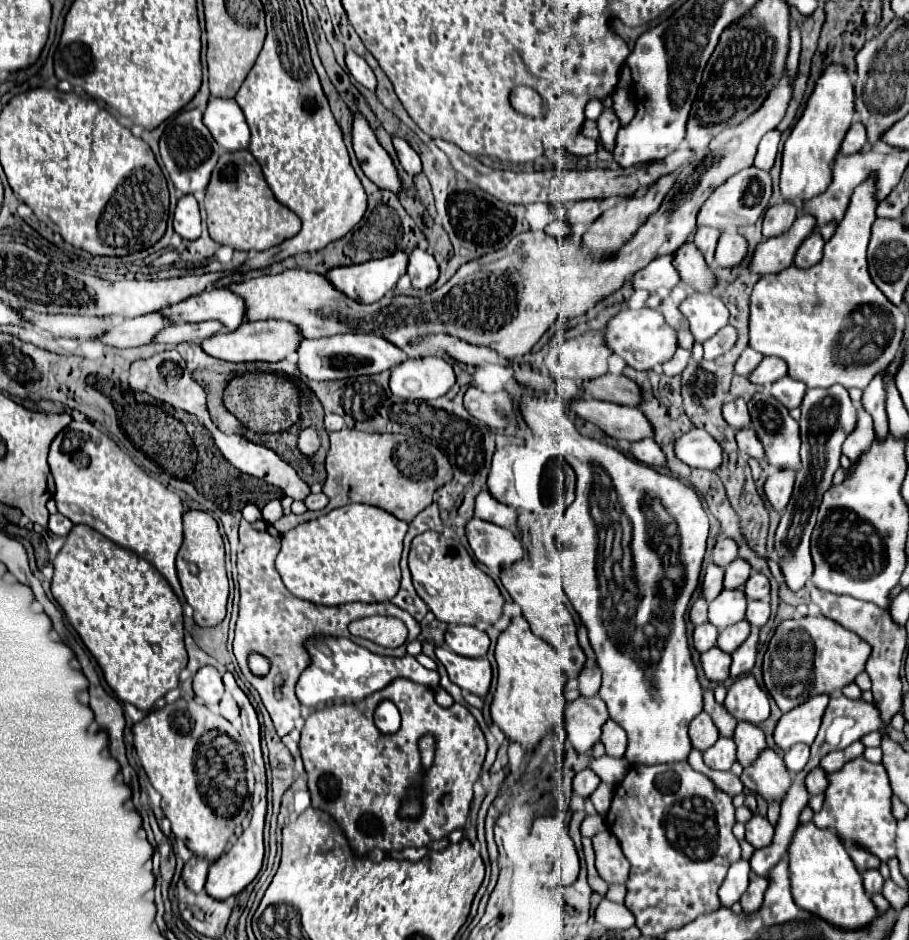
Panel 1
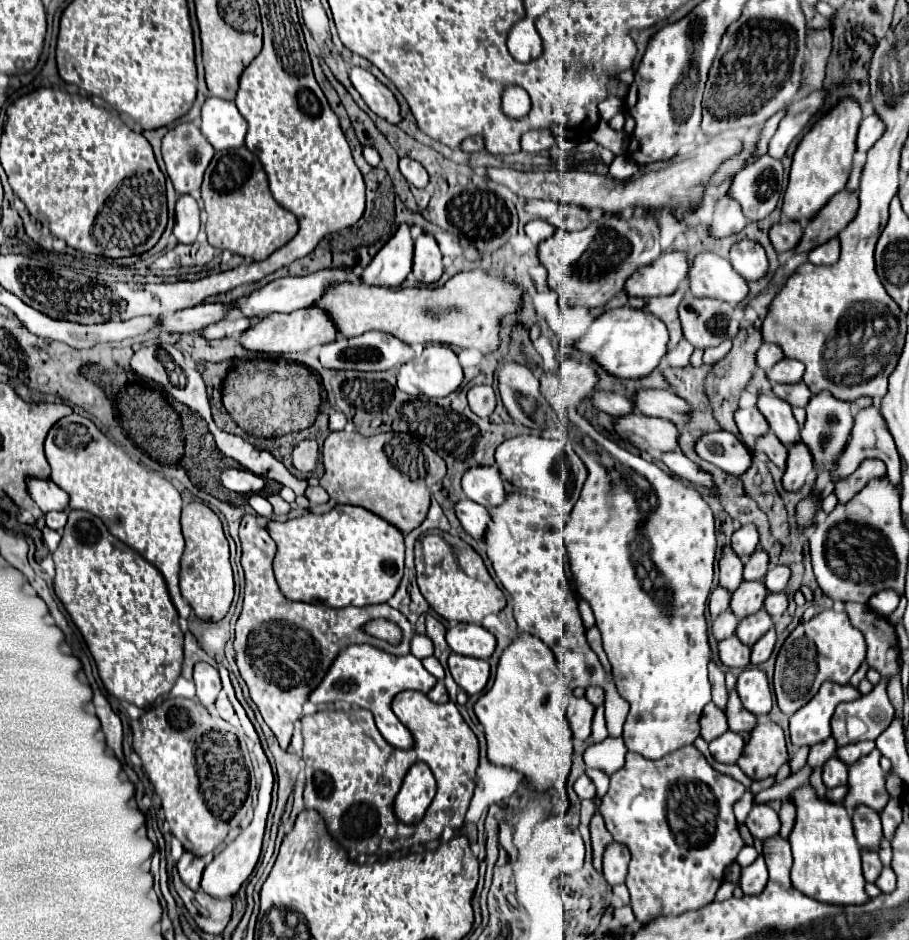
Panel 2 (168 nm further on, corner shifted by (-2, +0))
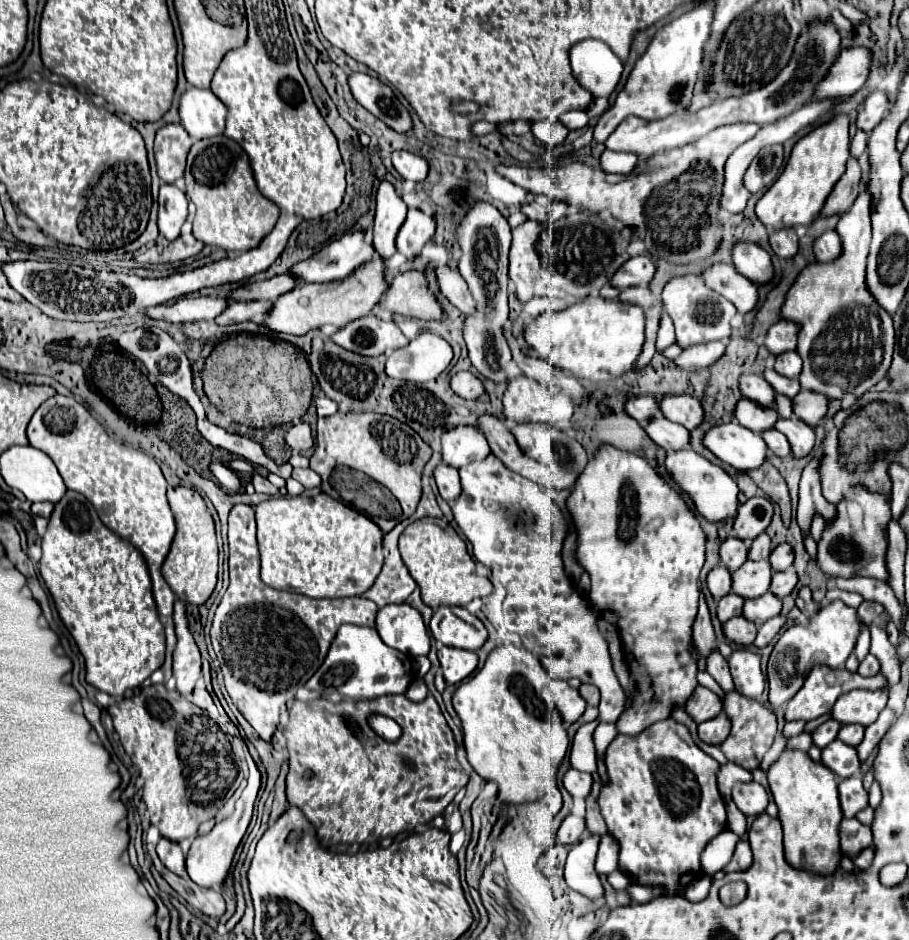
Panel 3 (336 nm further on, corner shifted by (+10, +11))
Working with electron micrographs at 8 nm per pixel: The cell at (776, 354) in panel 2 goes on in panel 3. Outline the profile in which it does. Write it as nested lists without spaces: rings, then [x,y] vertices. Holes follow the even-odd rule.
[[[780,320],[780,322],[776,322],[768,330],[768,336],[764,340],[764,346],[772,354],[782,354],[782,352],[788,352],[788,350],[796,350],[798,332],[800,332],[800,326],[796,322]]]

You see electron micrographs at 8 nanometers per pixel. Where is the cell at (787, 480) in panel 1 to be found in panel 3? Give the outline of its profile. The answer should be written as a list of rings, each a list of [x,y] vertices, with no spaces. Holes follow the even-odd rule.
[[[780,418],[776,422],[776,430],[786,434],[788,442],[792,444],[792,454],[796,458],[810,454],[810,450],[814,446],[814,428],[812,426],[808,426],[802,420],[796,420],[796,418]]]

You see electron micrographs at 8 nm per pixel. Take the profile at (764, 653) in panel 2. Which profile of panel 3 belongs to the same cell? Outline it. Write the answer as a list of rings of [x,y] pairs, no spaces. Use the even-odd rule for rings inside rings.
[[[776,616],[776,618],[770,618],[768,622],[764,622],[758,630],[758,638],[754,640],[754,646],[764,648],[782,630],[782,626],[786,626],[786,618],[782,618],[782,616]]]

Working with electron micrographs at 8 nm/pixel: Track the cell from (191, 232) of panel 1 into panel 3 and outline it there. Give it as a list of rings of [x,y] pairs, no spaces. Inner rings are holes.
[[[174,184],[160,186],[160,208],[158,208],[158,230],[166,240],[176,240],[180,228],[188,216],[188,200],[182,190]]]

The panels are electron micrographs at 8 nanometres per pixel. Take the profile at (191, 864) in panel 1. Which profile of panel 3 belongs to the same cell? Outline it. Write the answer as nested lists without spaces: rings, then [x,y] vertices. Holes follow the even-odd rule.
[[[162,838],[162,840],[158,842],[158,846],[156,846],[156,854],[158,854],[158,858],[162,860],[162,864],[164,864],[170,872],[174,872],[174,874],[178,874],[178,876],[186,876],[184,854],[182,854],[182,850],[180,850],[180,846],[178,846],[176,842],[170,842],[170,840]]]

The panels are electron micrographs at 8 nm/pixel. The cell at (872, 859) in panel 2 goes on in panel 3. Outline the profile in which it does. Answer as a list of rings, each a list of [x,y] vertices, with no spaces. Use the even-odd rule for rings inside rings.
[[[844,818],[838,828],[840,836],[840,848],[846,856],[858,854],[858,850],[864,850],[872,844],[872,830],[864,824],[860,824],[856,818]]]

